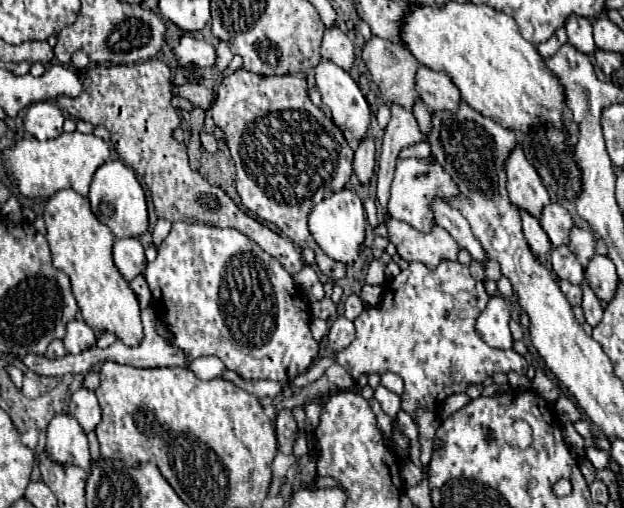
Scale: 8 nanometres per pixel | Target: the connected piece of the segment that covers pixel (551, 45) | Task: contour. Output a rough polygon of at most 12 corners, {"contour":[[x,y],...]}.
{"contour":[[559,28],[545,44],[535,48],[543,58],[553,56],[567,42],[565,28]]}

